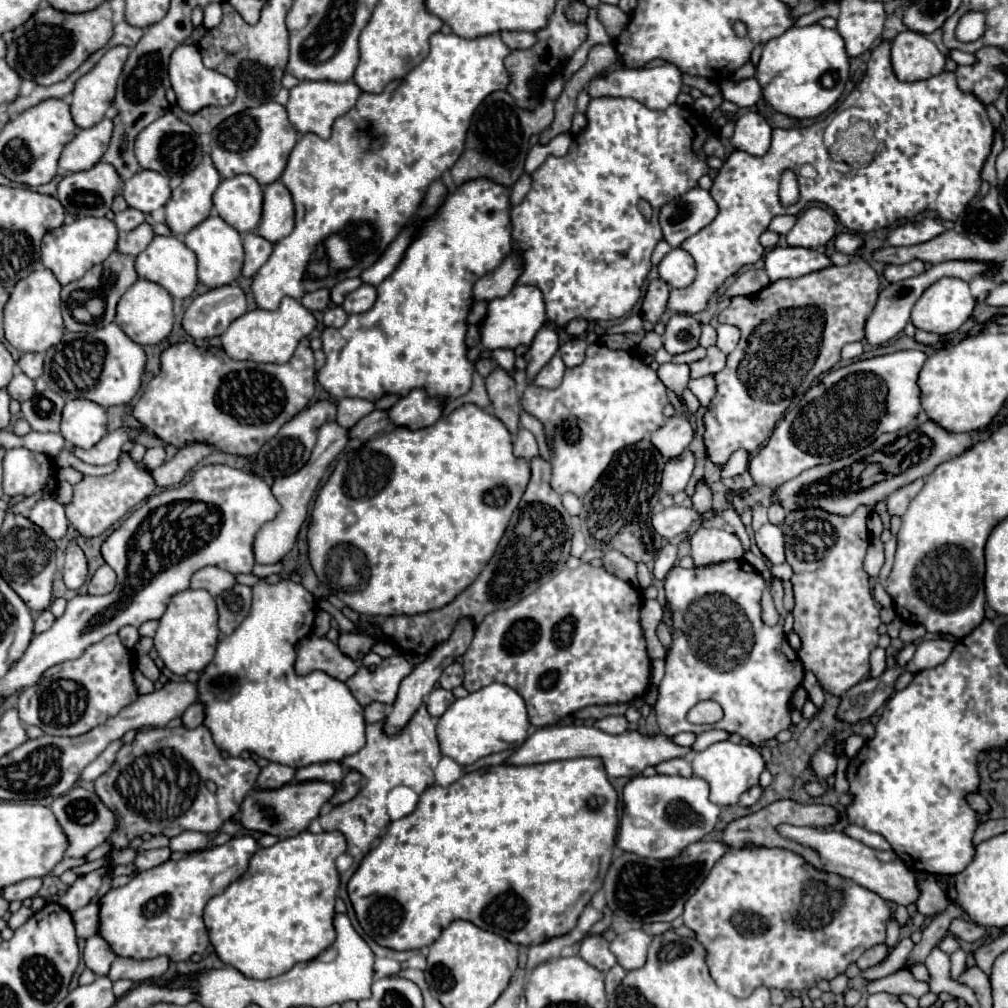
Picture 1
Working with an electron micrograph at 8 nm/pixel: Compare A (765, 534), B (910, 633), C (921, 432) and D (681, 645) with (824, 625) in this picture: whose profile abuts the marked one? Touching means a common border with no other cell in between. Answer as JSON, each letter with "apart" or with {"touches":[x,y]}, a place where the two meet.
{"A":{"touches":[784,542]},"B":"apart","C":{"touches":[830,511]},"D":{"touches":[801,661]}}

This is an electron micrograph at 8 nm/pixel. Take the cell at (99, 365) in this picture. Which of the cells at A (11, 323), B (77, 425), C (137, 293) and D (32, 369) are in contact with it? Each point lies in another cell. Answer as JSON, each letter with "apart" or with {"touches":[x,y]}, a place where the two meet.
{"A":{"touches":[56,343]},"B":{"touches":[87,399]},"C":{"touches":[127,334]},"D":{"touches":[43,366]}}

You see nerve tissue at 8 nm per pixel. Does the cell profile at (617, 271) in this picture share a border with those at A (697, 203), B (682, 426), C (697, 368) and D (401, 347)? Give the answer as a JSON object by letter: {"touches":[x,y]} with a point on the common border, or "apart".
{"A":{"touches":[668,201]},"B":"apart","C":"apart","D":{"touches":[511,228]}}

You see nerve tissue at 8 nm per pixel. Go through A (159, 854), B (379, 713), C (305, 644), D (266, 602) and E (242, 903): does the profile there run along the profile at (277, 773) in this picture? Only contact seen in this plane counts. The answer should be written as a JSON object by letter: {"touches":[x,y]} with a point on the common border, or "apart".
{"A":"apart","B":"apart","C":"apart","D":{"touches":[284,764]},"E":"apart"}

